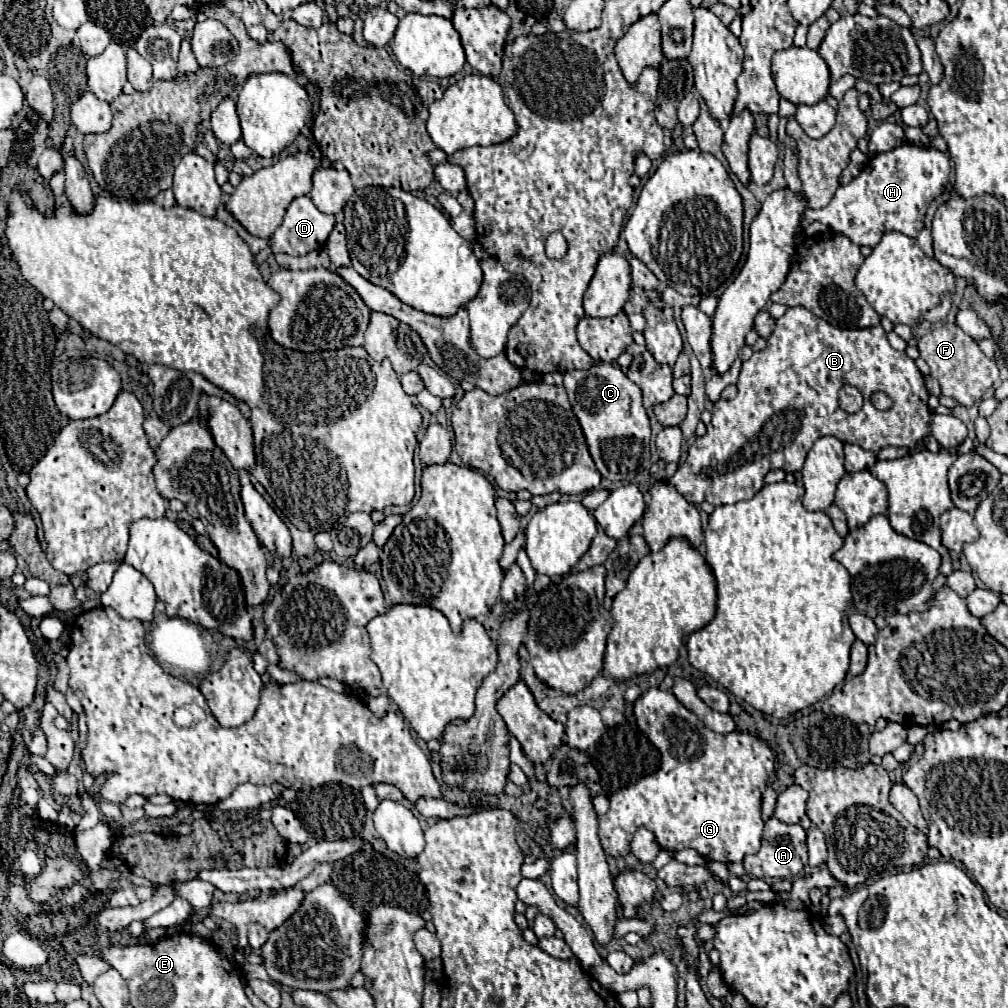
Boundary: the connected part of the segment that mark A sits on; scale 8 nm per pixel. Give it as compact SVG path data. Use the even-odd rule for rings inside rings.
M770 817L766 821L760 851L756 855L744 857L744 869L748 871L748 875L758 877L758 879L772 879L772 877L788 879L788 877L798 875L806 863L808 863L808 855L806 855L806 833L804 833L804 829L800 825L780 823L776 817Z

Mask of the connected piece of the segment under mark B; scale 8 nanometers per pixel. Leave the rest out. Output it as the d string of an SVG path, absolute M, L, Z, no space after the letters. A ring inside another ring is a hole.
M792 307L776 321L776 327L768 339L768 347L756 351L748 361L742 363L736 385L736 399L716 401L712 407L712 435L698 437L688 451L688 459L670 477L670 483L678 489L678 493L682 493L684 499L694 505L708 501L718 507L752 499L764 487L764 477L770 469L782 469L786 473L800 471L816 439L826 435L834 435L842 443L854 443L866 451L878 451L890 445L906 447L908 455L924 451L926 439L930 437L932 413L928 409L930 395L924 375L906 353L890 347L882 325L860 331L844 331L824 323L824 319L812 315L804 307ZM844 383L856 385L864 397L864 407L858 413L846 413L838 405L838 391ZM874 391L884 391L894 401L894 405L888 411L876 409L870 401Z

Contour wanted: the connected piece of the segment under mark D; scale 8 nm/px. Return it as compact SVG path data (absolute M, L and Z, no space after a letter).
M296 197L286 209L284 223L272 235L272 253L306 255L314 249L322 249L332 227L332 215L318 211L310 197Z

